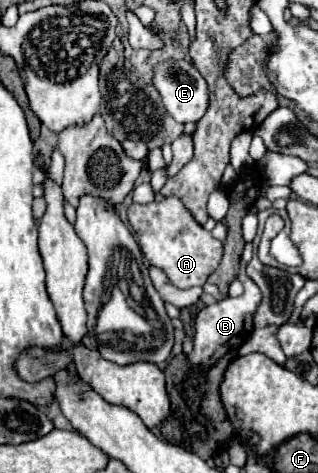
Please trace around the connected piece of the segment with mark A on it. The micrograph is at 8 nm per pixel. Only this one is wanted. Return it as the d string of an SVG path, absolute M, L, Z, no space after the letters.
M162 198L150 204L132 204L128 208L132 232L144 252L144 258L166 272L170 282L178 288L202 286L222 260L222 242L204 230L190 210L178 198Z

